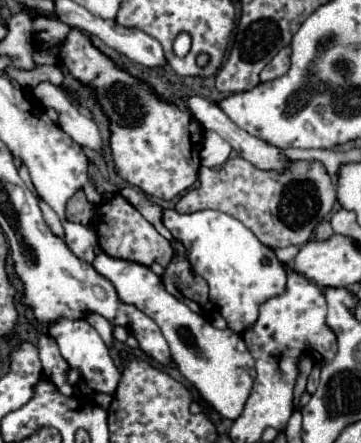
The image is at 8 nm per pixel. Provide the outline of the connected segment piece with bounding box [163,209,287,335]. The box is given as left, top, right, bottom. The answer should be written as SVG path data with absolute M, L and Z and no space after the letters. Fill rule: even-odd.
M165 209L163 223L175 239L183 241L193 269L209 283L209 297L213 305L219 309L223 319L229 323L229 329L233 329L235 333L241 335L243 331L253 327L259 317L259 307L271 297L285 293L285 265L277 259L271 247L263 245L255 237L255 233L251 233L251 229L247 229L235 217L213 209L191 215L181 215L173 209ZM265 257L271 261L269 265L263 263Z

